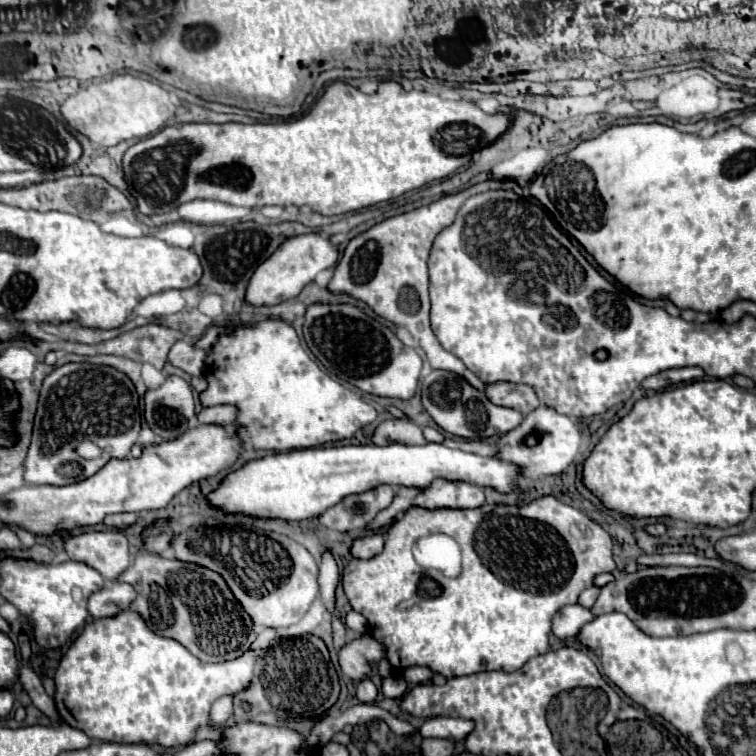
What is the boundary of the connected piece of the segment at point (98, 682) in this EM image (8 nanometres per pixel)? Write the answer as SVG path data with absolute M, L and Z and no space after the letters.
M128 609L116 617L96 619L84 627L84 631L58 663L58 669L54 673L54 701L62 721L74 729L84 731L92 739L180 747L192 743L198 727L208 725L210 707L218 697L238 693L248 687L254 675L254 661L256 651L248 649L244 655L240 655L240 659L224 663L204 663L178 641L156 635L144 623L140 613Z

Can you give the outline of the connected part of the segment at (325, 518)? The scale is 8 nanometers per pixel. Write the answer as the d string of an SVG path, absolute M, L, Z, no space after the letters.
M376 487L360 495L344 497L336 507L330 507L318 521L326 529L334 531L354 531L366 527L382 509L386 509L394 499L394 487Z

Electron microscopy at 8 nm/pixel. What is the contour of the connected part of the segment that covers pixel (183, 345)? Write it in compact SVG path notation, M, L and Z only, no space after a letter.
M178 341L172 345L168 353L168 361L180 369L184 369L190 375L202 375L202 361L206 353L200 349L194 349L188 341Z

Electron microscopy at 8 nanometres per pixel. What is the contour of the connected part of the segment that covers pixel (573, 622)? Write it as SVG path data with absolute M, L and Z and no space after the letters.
M574 603L568 607L562 607L552 621L552 631L558 639L568 639L574 637L588 621L592 621L594 615L590 613L590 609Z

